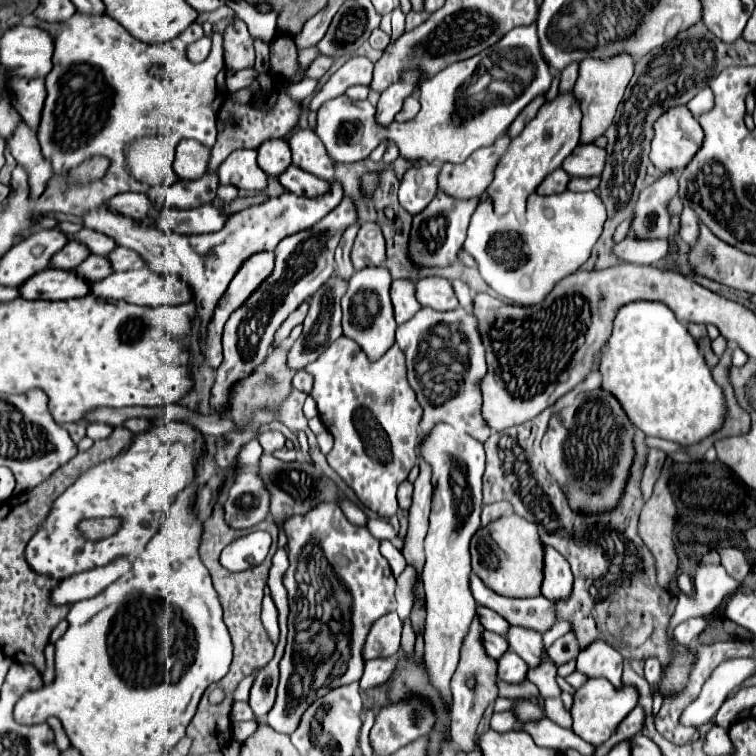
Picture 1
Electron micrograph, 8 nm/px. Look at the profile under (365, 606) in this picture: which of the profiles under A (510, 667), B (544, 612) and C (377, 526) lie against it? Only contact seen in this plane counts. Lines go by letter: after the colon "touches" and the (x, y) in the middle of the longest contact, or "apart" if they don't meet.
A: apart
B: apart
C: touches (371, 534)

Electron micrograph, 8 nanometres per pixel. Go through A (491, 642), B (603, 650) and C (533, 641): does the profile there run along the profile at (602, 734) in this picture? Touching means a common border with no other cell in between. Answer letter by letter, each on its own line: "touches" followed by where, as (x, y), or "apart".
A: apart
B: touches (607, 680)
C: apart

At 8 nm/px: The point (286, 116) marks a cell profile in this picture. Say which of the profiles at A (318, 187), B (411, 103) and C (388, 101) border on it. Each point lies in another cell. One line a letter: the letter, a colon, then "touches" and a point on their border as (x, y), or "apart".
A: apart
B: apart
C: apart

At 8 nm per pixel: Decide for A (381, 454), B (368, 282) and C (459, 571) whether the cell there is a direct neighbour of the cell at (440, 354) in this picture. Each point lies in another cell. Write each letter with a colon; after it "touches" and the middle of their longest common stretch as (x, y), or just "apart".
A: touches (412, 389)
B: touches (395, 333)
C: touches (456, 429)

